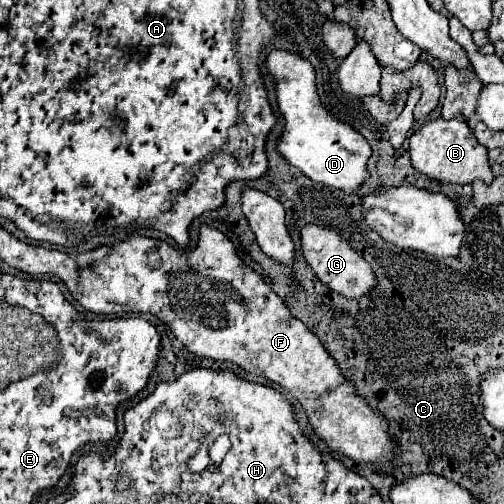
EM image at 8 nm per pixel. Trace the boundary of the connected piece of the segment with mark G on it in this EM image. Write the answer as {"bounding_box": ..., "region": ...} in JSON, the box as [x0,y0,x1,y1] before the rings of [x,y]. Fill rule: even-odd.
{"bounding_box":[301,225,377,299],"region":[[[307,225],[301,229],[301,243],[303,243],[303,255],[305,255],[307,263],[311,265],[311,269],[315,271],[315,275],[325,285],[329,285],[329,289],[333,289],[335,293],[353,299],[353,297],[367,295],[375,289],[377,277],[371,271],[369,263],[363,261],[363,257],[355,249],[351,249],[349,243],[335,231],[317,227],[317,225]]]}

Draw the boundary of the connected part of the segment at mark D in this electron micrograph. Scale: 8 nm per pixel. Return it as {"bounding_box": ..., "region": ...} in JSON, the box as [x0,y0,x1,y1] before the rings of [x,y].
{"bounding_box":[267,51,371,193],"region":[[[271,51],[267,57],[267,69],[277,85],[277,103],[281,115],[285,117],[285,131],[277,145],[279,153],[315,183],[355,193],[369,177],[367,161],[371,157],[371,147],[365,137],[349,123],[333,117],[321,103],[315,69],[307,59],[287,51]]]}

